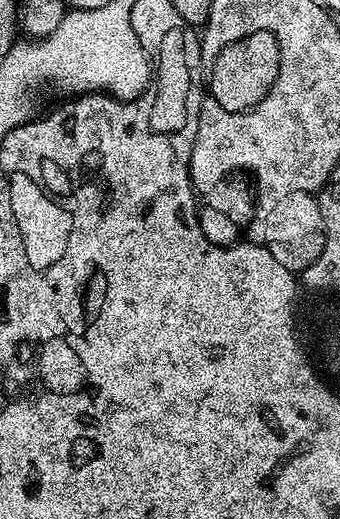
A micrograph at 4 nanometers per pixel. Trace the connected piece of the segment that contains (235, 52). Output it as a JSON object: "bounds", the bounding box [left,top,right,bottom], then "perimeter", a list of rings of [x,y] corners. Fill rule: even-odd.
{"bounds":[208,30,281,112],"perimeter":[[[258,30],[245,33],[245,36],[238,42],[228,43],[226,47],[219,52],[218,58],[211,61],[210,68],[212,72],[208,74],[208,92],[211,99],[218,102],[227,112],[245,112],[253,109],[265,96],[268,95],[278,74],[278,62],[281,61],[281,52],[278,50],[277,39],[274,38],[272,31]]]}

